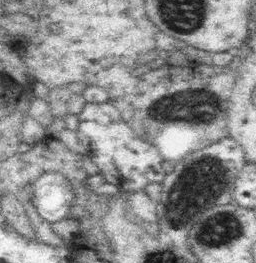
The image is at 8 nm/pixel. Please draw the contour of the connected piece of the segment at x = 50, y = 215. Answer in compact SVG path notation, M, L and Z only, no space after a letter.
M44 172L31 187L31 202L45 221L53 223L67 218L74 195L69 181L61 172Z

